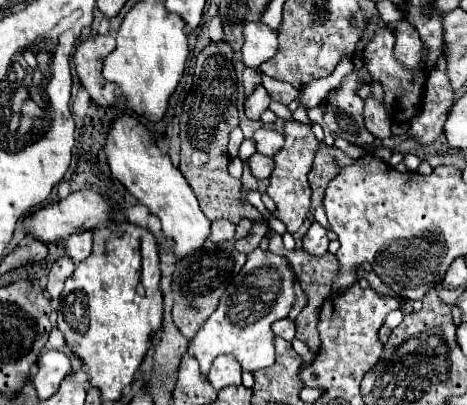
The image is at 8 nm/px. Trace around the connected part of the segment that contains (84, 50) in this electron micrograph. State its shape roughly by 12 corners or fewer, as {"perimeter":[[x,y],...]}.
{"perimeter":[[112,35],[82,41],[72,57],[84,89],[98,105],[114,103],[116,85],[102,63]]}

